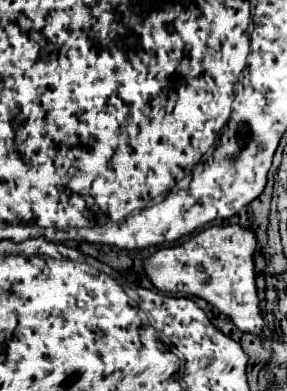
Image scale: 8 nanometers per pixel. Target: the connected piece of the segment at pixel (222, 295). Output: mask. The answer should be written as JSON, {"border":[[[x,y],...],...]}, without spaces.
{"border":[[[213,226],[197,232],[179,246],[159,248],[155,254],[145,258],[143,268],[157,290],[199,296],[219,312],[227,314],[239,330],[259,334],[263,328],[263,316],[259,312],[259,296],[255,288],[255,246],[257,240],[251,228]]]}

